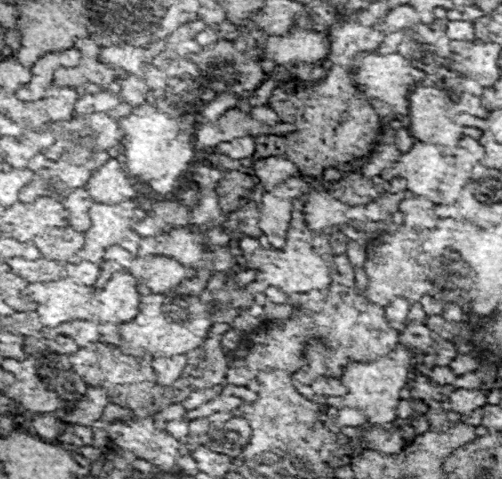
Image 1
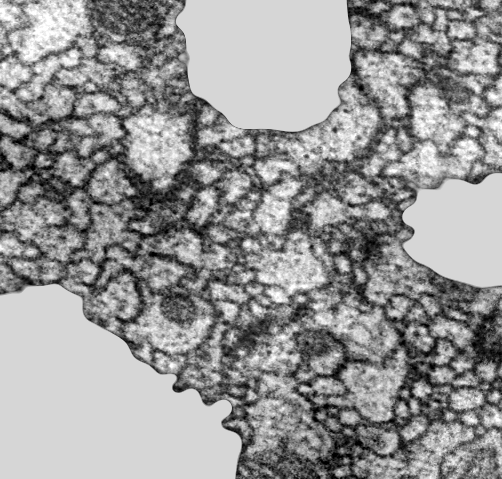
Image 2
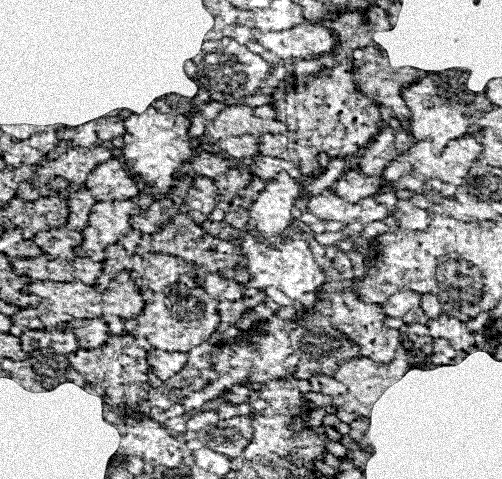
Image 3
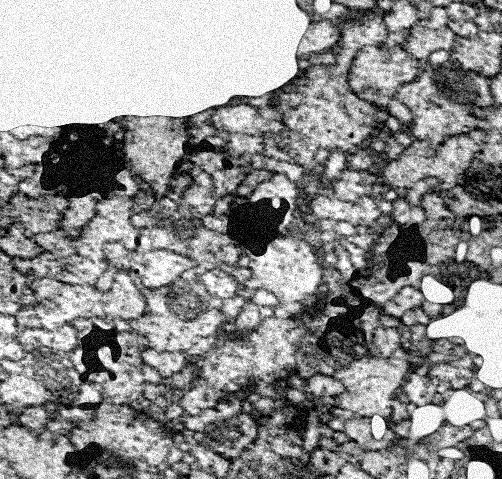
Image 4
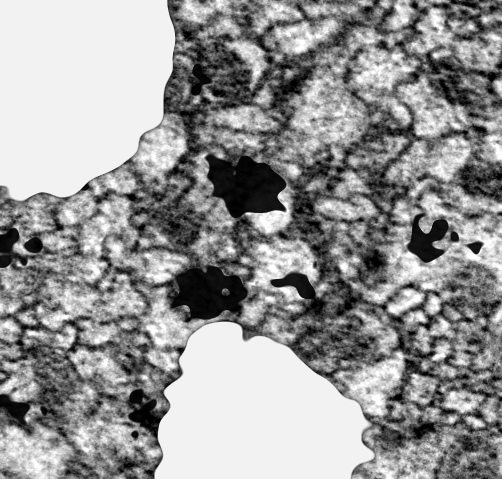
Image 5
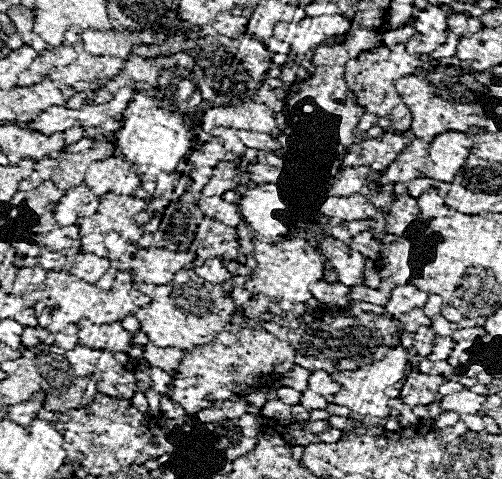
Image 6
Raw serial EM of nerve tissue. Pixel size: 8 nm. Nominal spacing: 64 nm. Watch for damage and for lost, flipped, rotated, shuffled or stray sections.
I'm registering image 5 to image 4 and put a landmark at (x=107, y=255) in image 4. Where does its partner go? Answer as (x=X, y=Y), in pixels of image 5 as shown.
(x=107, y=255)

